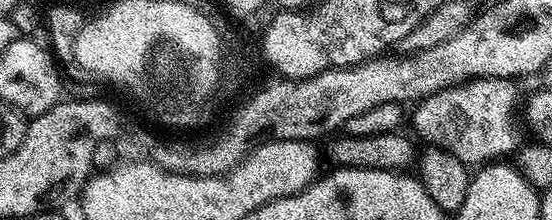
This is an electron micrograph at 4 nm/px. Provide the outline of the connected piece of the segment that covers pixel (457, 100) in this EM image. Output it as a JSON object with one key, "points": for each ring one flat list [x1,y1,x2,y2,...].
{"points":[[504,78,466,80,463,84,445,88,428,98,417,101,415,108,418,109,414,112,414,128,419,136,417,139,427,140,425,143,429,147,440,148,467,166,485,166,499,158,506,158,506,155,509,157,520,144,513,120,514,86,516,86,514,80]]}

